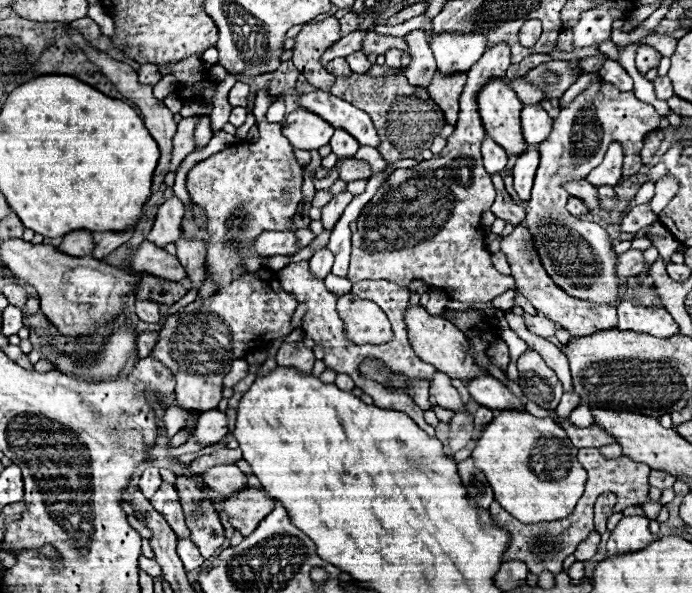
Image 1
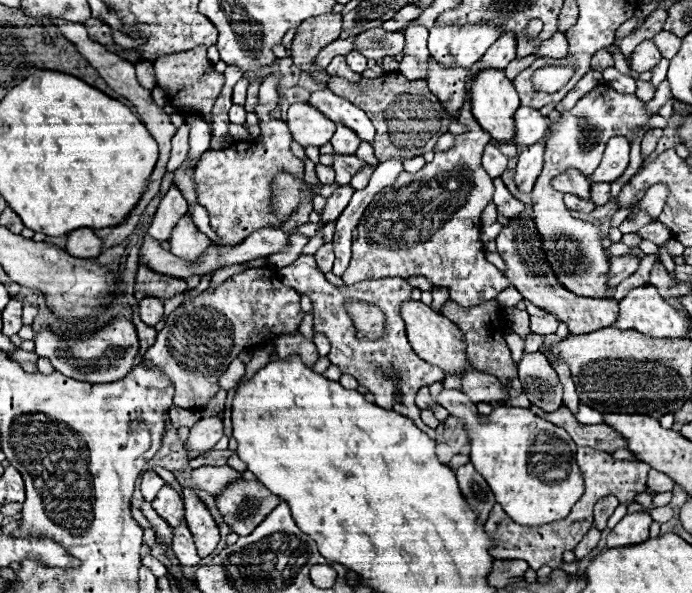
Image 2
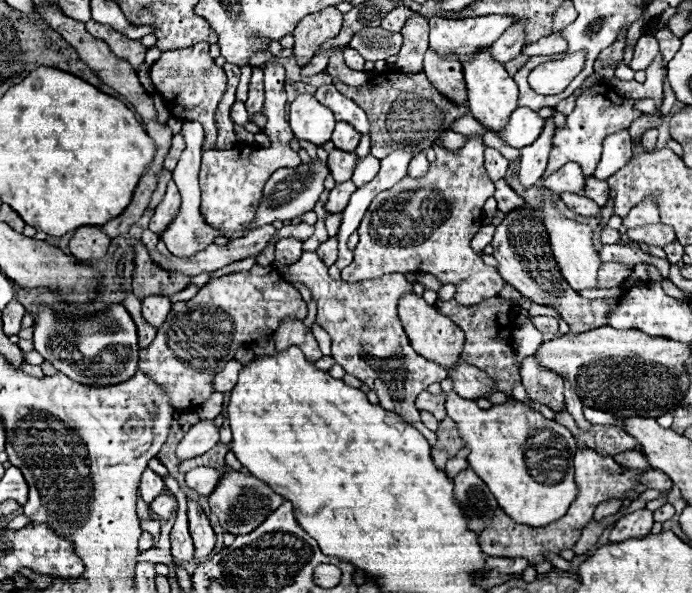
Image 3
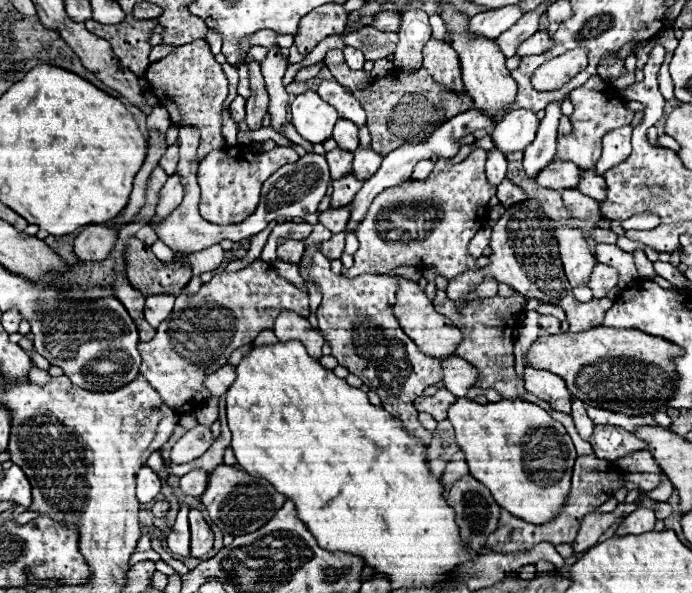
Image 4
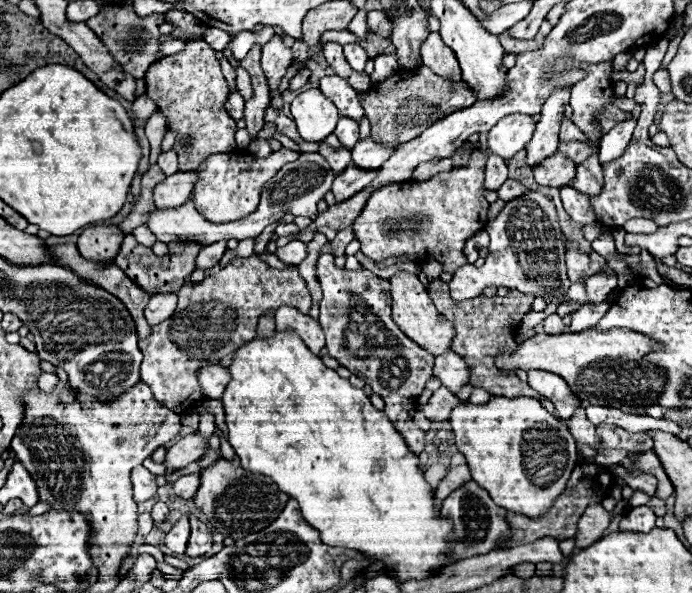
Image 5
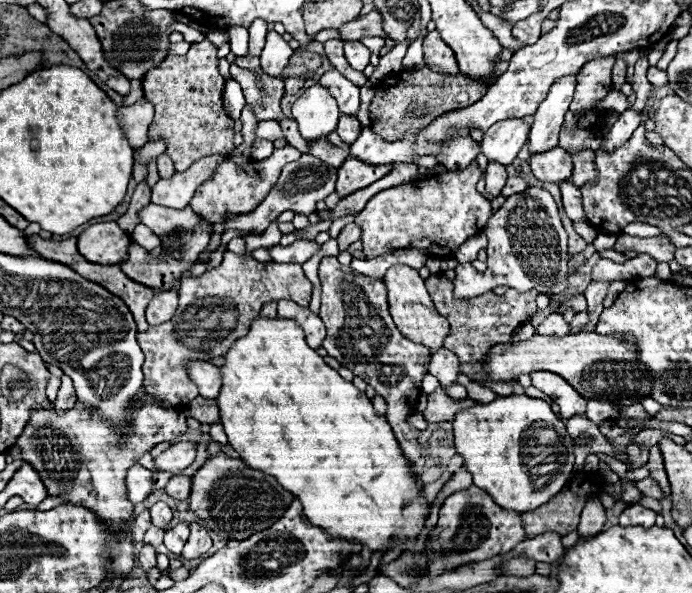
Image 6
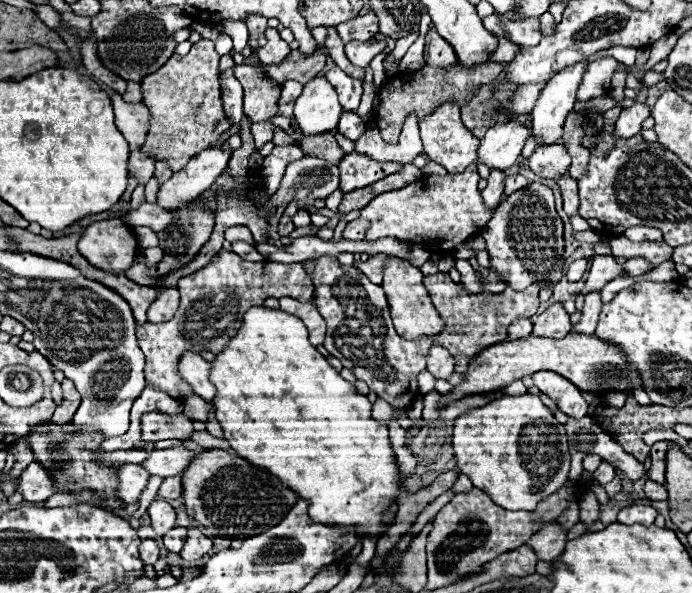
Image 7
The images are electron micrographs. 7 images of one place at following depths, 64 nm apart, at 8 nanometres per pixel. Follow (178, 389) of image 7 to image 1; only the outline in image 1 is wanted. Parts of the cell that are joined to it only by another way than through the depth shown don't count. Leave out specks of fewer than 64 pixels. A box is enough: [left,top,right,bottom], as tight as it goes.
[150,268,298,412]

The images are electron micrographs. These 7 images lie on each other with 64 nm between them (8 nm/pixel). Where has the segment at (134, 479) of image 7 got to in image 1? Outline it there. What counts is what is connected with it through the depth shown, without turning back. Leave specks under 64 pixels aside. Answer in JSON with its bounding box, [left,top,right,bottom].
[140,468,162,500]

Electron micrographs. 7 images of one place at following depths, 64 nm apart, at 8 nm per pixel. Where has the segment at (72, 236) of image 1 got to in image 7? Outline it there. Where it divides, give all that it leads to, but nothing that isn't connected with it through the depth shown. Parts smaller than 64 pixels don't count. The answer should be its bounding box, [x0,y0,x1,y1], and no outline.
[78,218,138,274]

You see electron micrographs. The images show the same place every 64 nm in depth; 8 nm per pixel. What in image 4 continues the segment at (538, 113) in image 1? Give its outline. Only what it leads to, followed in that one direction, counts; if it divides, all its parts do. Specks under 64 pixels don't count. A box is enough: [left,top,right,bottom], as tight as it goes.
[492,110,540,154]

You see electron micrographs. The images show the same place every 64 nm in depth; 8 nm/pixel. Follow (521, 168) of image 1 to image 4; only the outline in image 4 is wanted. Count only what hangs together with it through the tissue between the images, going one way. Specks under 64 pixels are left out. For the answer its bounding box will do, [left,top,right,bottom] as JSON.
[524,102,560,178]

